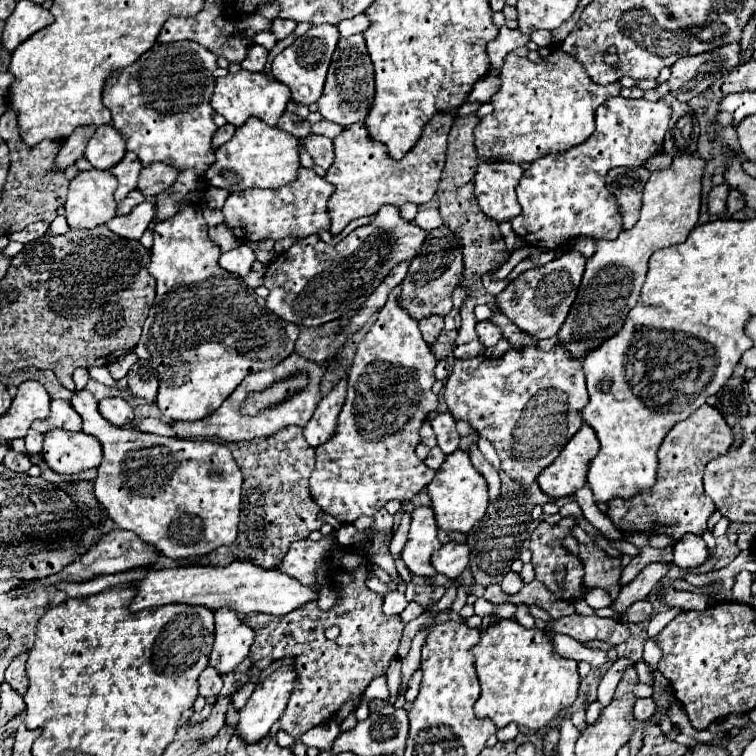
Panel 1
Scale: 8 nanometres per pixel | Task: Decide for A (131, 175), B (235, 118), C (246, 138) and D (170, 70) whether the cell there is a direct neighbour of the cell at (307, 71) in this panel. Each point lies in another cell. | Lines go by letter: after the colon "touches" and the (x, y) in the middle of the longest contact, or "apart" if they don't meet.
A: apart
B: touches (286, 86)
C: apart
D: apart

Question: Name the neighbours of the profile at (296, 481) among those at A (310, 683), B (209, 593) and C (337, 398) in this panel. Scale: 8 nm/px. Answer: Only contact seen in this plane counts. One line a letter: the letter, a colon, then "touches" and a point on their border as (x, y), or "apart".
A: touches (289, 548)
B: touches (244, 560)
C: touches (306, 440)

